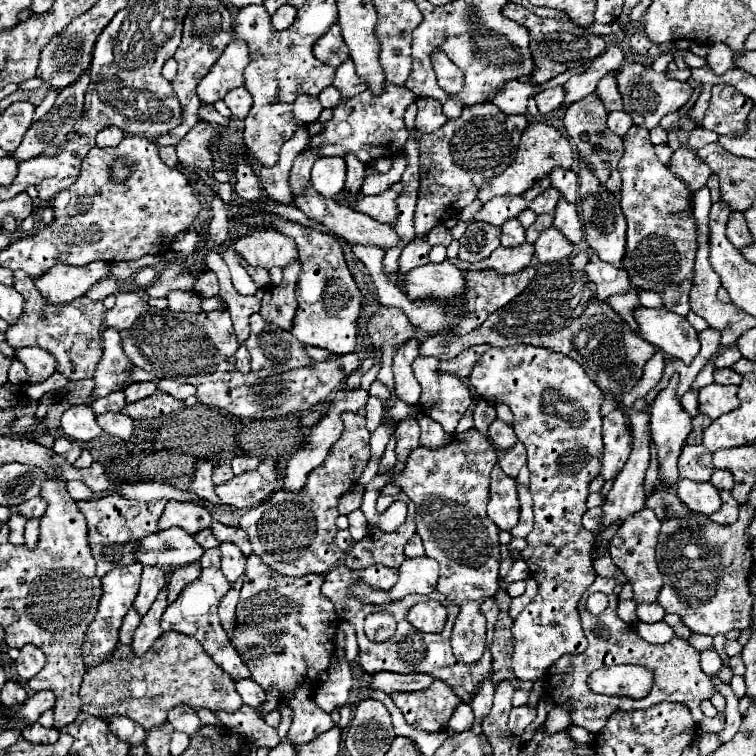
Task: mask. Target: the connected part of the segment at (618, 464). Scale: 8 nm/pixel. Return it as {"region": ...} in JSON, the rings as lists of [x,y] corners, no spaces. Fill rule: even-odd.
{"region":[[[618,408],[608,416],[604,416],[602,436],[604,436],[604,456],[600,476],[604,480],[614,480],[616,474],[622,470],[624,462],[628,460],[632,446],[630,430],[626,430],[626,420],[622,418]]]}

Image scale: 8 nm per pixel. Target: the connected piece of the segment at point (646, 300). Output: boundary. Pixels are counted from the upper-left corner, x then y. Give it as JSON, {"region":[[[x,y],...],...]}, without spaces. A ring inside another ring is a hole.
{"region":[[[638,290],[638,294],[640,294],[640,302],[642,302],[642,306],[646,306],[646,308],[664,308],[664,300],[662,300],[662,296],[660,294],[656,294],[656,292],[640,292]]]}

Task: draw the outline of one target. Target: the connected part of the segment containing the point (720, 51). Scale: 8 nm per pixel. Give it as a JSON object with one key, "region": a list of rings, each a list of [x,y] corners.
{"region":[[[724,43],[710,45],[706,56],[707,64],[716,74],[724,74],[736,68],[736,58],[738,54],[732,52],[730,46],[724,46]]]}

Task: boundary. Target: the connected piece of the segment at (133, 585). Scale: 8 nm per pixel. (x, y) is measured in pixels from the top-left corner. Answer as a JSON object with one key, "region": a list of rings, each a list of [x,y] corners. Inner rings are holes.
{"region":[[[134,562],[130,566],[112,570],[102,578],[102,598],[98,604],[98,612],[96,612],[92,626],[88,626],[88,630],[86,630],[86,640],[82,646],[82,658],[84,658],[86,666],[96,666],[96,662],[104,662],[104,658],[108,658],[108,654],[112,654],[112,650],[116,650],[118,628],[120,628],[124,614],[130,610],[130,606],[134,602],[134,596],[136,596],[138,584],[140,584],[140,572],[142,572],[142,564]]]}

